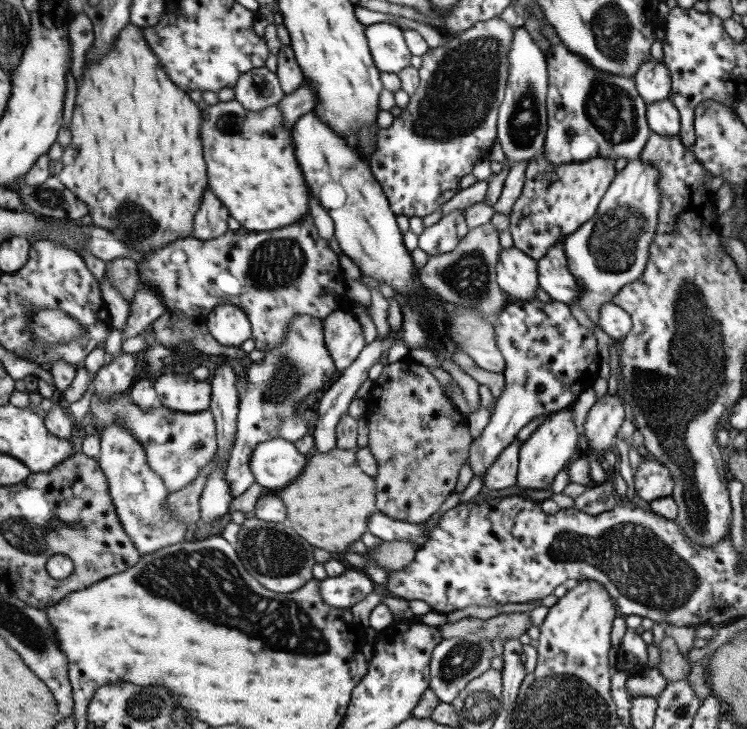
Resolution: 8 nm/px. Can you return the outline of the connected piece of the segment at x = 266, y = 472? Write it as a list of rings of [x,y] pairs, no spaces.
[[[278,437],[254,447],[250,468],[255,482],[265,491],[274,491],[278,486],[290,484],[304,470],[308,457],[301,454],[293,442]]]

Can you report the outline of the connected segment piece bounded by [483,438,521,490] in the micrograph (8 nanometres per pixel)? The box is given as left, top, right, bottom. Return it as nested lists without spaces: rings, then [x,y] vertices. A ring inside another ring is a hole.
[[[516,438],[501,452],[498,460],[483,476],[483,486],[502,490],[516,484],[520,447],[521,442]]]

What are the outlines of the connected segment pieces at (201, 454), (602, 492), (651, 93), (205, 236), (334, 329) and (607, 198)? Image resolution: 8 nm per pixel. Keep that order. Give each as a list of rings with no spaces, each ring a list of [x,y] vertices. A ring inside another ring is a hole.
[[[130,390],[106,402],[100,402],[94,395],[90,406],[88,417],[91,429],[99,431],[115,420],[121,422],[141,442],[148,466],[162,479],[170,493],[182,490],[196,480],[217,452],[217,430],[210,409],[197,413],[179,413],[157,403],[144,412],[132,402]]]
[[[610,482],[591,485],[583,494],[574,499],[573,507],[596,516],[616,508],[624,499],[620,499],[615,493],[614,486]]]
[[[652,55],[645,58],[639,71],[633,76],[635,85],[645,104],[662,100],[671,91],[671,76],[665,62],[659,62]]]
[[[210,186],[206,187],[202,195],[202,204],[194,217],[192,236],[200,240],[212,240],[222,236],[228,230],[228,209],[220,203],[218,196]]]
[[[337,309],[323,319],[323,323],[326,348],[335,364],[335,377],[332,378],[334,381],[354,362],[366,342],[357,315],[351,312]]]
[[[630,160],[625,167],[618,171],[612,184],[608,188],[602,201],[598,205],[596,214],[586,221],[576,232],[569,234],[563,240],[565,260],[568,270],[581,286],[583,294],[576,303],[586,310],[590,320],[599,327],[599,310],[602,305],[613,302],[613,296],[631,282],[641,278],[648,265],[650,254],[648,250],[655,240],[655,232],[659,223],[660,192],[658,192],[659,172],[654,166],[648,166],[646,162]]]

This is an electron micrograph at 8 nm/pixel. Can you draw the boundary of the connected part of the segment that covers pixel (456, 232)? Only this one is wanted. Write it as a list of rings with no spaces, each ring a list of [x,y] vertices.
[[[455,209],[418,235],[418,250],[427,256],[447,254],[456,249],[456,245],[468,231],[465,211]]]

